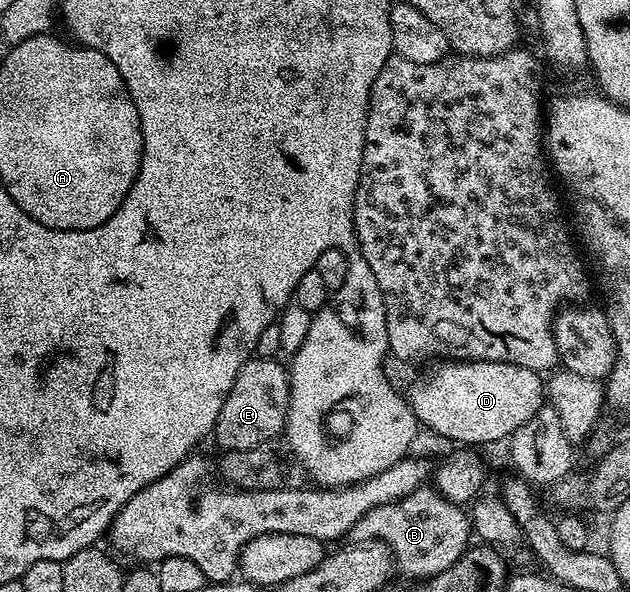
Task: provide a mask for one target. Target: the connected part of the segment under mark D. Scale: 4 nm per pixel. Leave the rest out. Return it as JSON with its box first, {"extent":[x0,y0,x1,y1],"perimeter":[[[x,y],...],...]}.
{"extent":[408,361,544,445],"perimeter":[[[448,361],[438,365],[427,379],[418,379],[414,388],[408,391],[408,402],[418,418],[419,424],[438,435],[455,439],[458,445],[478,445],[474,443],[494,443],[497,439],[509,440],[524,421],[528,421],[544,405],[544,379],[524,365],[511,363],[472,363],[469,361]]]}

